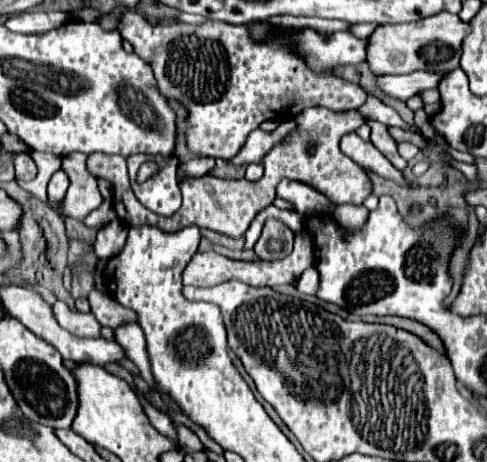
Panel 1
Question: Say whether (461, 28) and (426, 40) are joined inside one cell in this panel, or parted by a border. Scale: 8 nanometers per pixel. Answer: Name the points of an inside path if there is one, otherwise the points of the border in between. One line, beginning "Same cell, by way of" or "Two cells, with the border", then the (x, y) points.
Same cell, by way of (443, 32)

